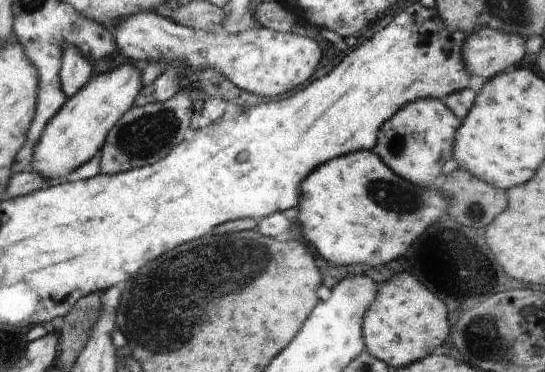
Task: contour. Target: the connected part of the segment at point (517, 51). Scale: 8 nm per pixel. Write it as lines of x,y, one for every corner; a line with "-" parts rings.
489,27
470,33
464,44
464,59
469,72
488,79
517,66
525,54
529,53
521,36

